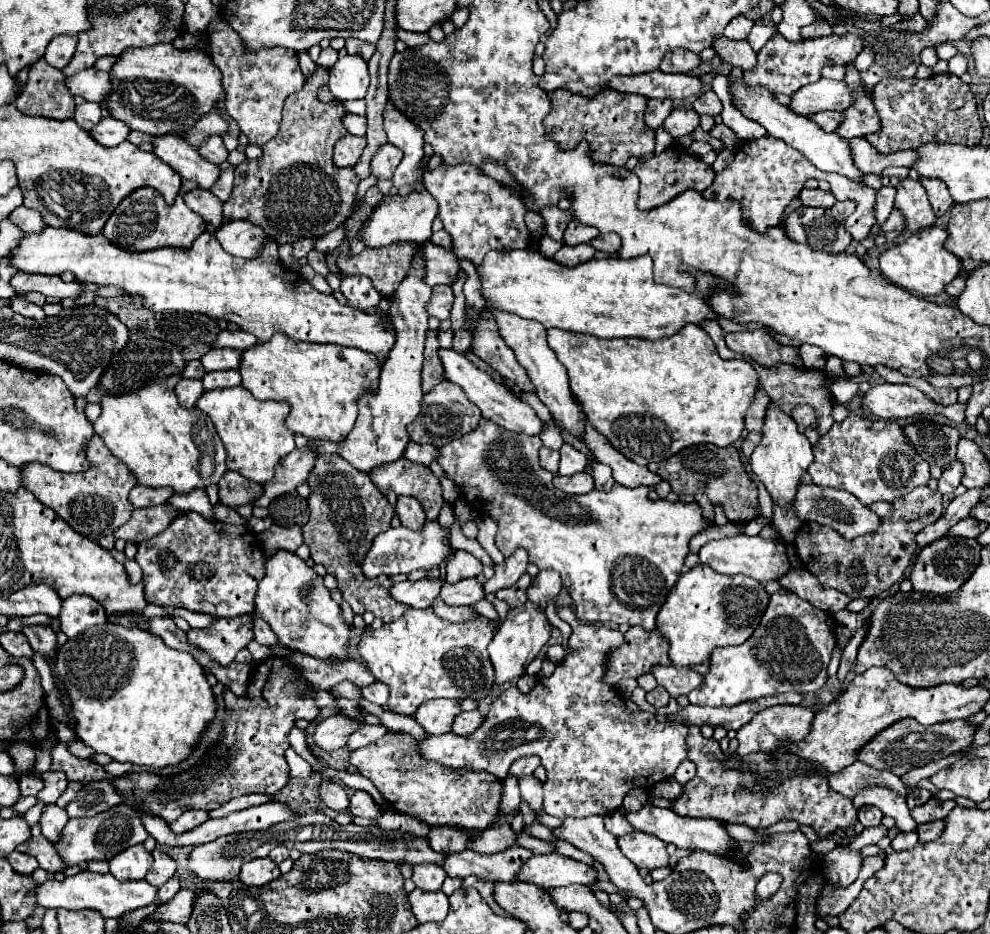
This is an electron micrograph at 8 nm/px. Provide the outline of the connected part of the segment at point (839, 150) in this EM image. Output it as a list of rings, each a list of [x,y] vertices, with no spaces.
[[[743,78],[737,80],[729,80],[729,94],[731,94],[731,102],[733,106],[749,120],[761,124],[771,136],[783,140],[785,144],[793,146],[795,150],[799,150],[803,156],[807,156],[819,170],[823,172],[837,172],[847,176],[853,182],[861,182],[863,180],[863,172],[859,172],[859,168],[855,168],[851,150],[849,150],[849,140],[841,138],[839,134],[829,134],[823,132],[819,128],[819,124],[815,124],[811,118],[807,116],[799,116],[795,112],[791,112],[791,108],[783,106],[775,94],[767,88],[759,88],[759,86],[751,86],[747,84]]]

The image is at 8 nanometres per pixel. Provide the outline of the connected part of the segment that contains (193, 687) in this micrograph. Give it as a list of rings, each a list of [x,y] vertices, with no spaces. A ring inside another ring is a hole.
[[[107,622],[99,634],[79,634],[59,648],[55,672],[73,700],[77,738],[81,738],[95,752],[107,754],[117,762],[153,768],[177,766],[189,758],[207,724],[215,718],[217,702],[203,668],[189,652],[167,648],[159,636],[145,630],[129,630]]]

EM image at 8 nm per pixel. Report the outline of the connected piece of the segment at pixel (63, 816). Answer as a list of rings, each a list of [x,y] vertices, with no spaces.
[[[47,804],[47,808],[43,810],[43,816],[41,816],[41,832],[49,838],[51,844],[59,842],[61,830],[65,828],[67,820],[69,820],[69,816],[63,808],[59,808],[55,804]]]

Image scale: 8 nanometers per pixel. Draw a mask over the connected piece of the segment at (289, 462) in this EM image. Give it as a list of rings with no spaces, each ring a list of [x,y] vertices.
[[[301,448],[293,450],[283,460],[279,460],[273,480],[263,484],[263,496],[255,500],[255,506],[269,506],[271,500],[275,500],[275,496],[293,492],[301,482],[307,480],[315,464],[315,458],[317,454],[311,448]]]

